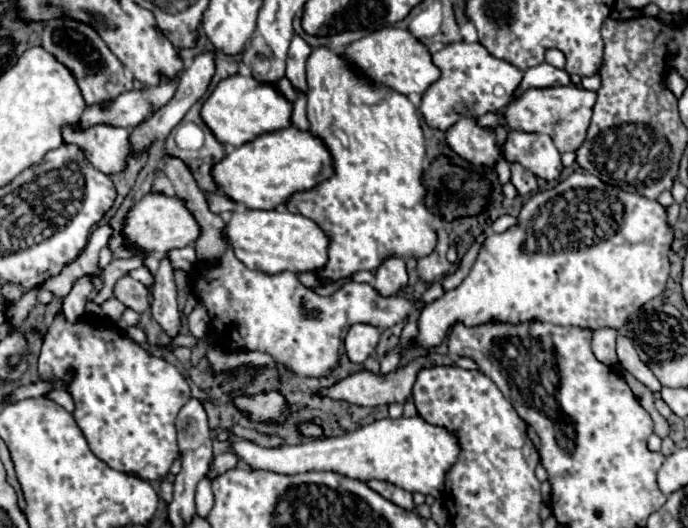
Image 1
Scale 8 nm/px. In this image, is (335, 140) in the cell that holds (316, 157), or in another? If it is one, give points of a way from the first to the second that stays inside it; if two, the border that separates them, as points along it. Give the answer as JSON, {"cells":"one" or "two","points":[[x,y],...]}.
{"cells":"two","points":[[318,185],[334,176],[334,159],[322,138],[318,138],[318,136],[309,131]]}

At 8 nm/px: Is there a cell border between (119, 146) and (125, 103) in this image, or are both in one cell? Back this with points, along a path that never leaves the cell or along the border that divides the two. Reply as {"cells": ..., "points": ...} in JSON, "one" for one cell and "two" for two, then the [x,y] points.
{"cells":"two","points":[[77,125],[77,131],[88,130],[88,128],[91,128],[92,126],[99,125],[127,128],[130,130]]}

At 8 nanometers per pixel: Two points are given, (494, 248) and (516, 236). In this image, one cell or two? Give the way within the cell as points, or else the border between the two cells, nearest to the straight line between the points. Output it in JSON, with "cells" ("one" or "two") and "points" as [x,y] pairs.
{"cells":"one","points":[[505,246]]}

